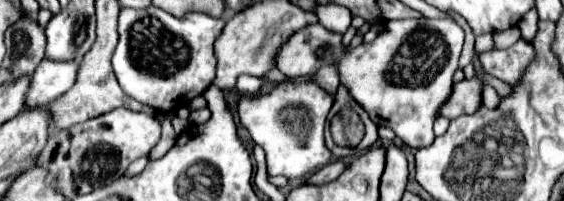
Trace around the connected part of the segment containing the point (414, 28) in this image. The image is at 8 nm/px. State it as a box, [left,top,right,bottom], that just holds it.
[277,17,463,149]

